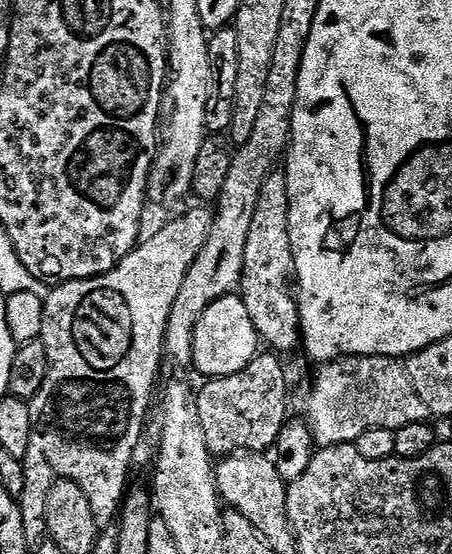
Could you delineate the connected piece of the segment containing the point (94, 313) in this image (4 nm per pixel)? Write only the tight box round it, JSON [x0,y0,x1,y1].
[31,206,213,530]

